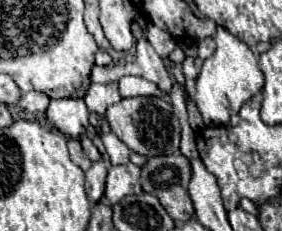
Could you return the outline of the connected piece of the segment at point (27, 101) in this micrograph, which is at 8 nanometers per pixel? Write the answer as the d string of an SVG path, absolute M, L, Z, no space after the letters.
M26 92L18 100L18 106L22 110L26 110L26 112L36 114L36 112L46 112L48 102L50 102L50 98L46 94L42 94L42 92Z

